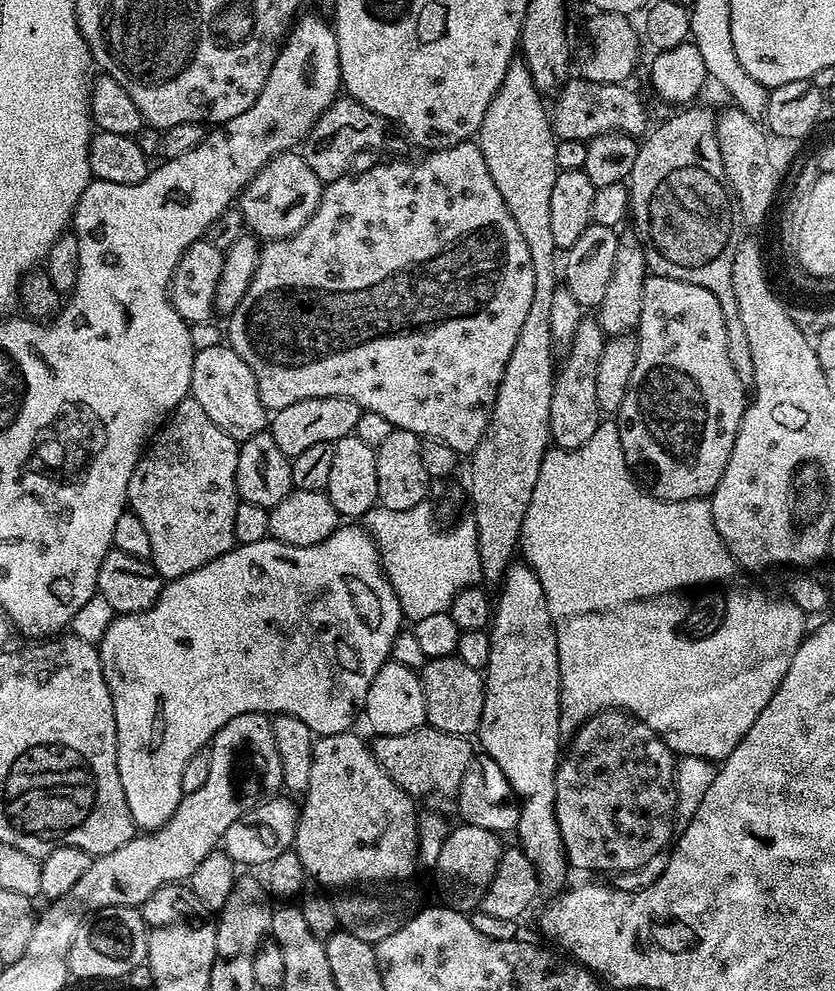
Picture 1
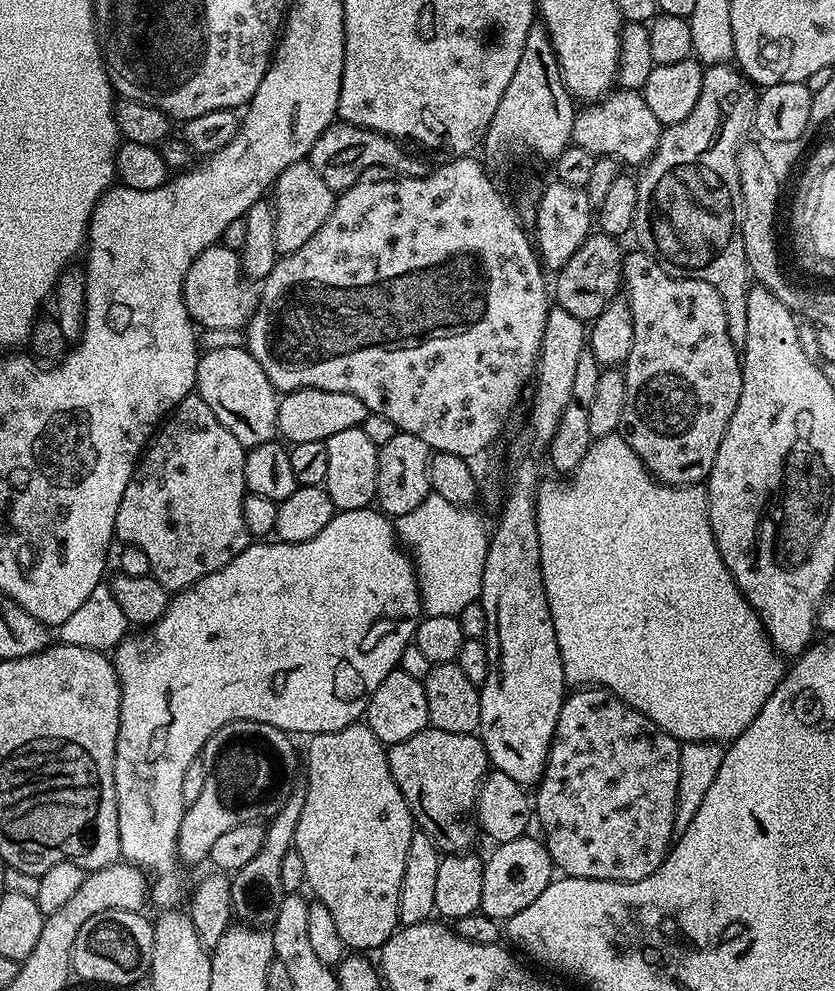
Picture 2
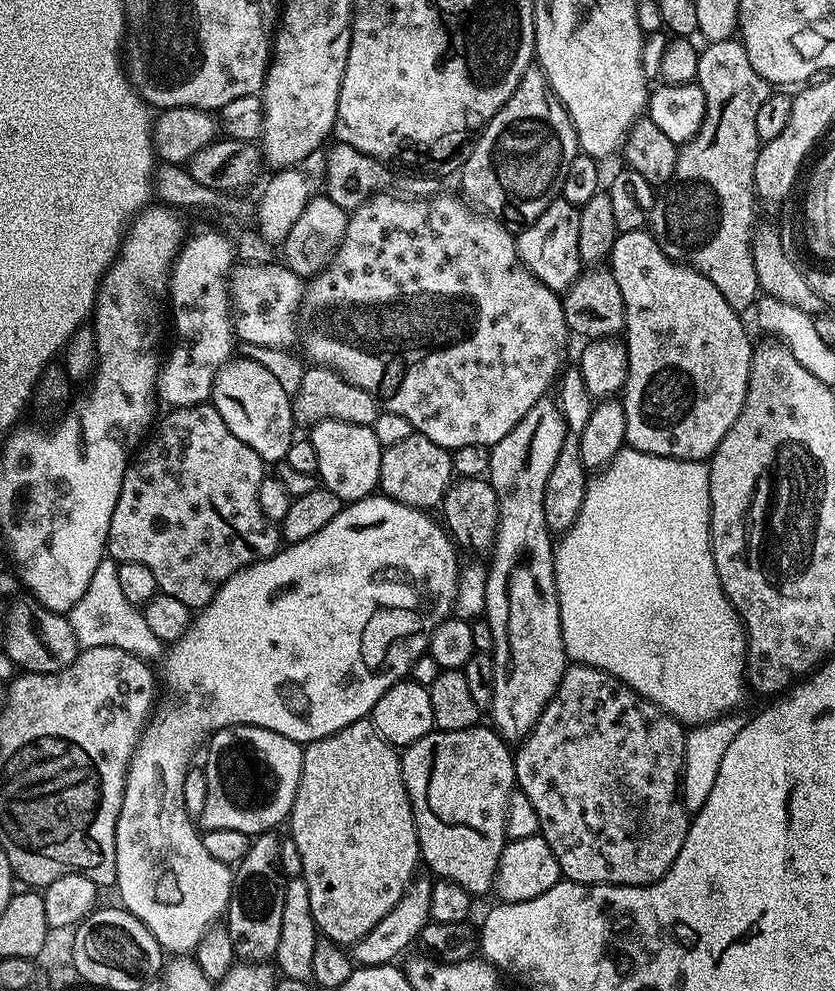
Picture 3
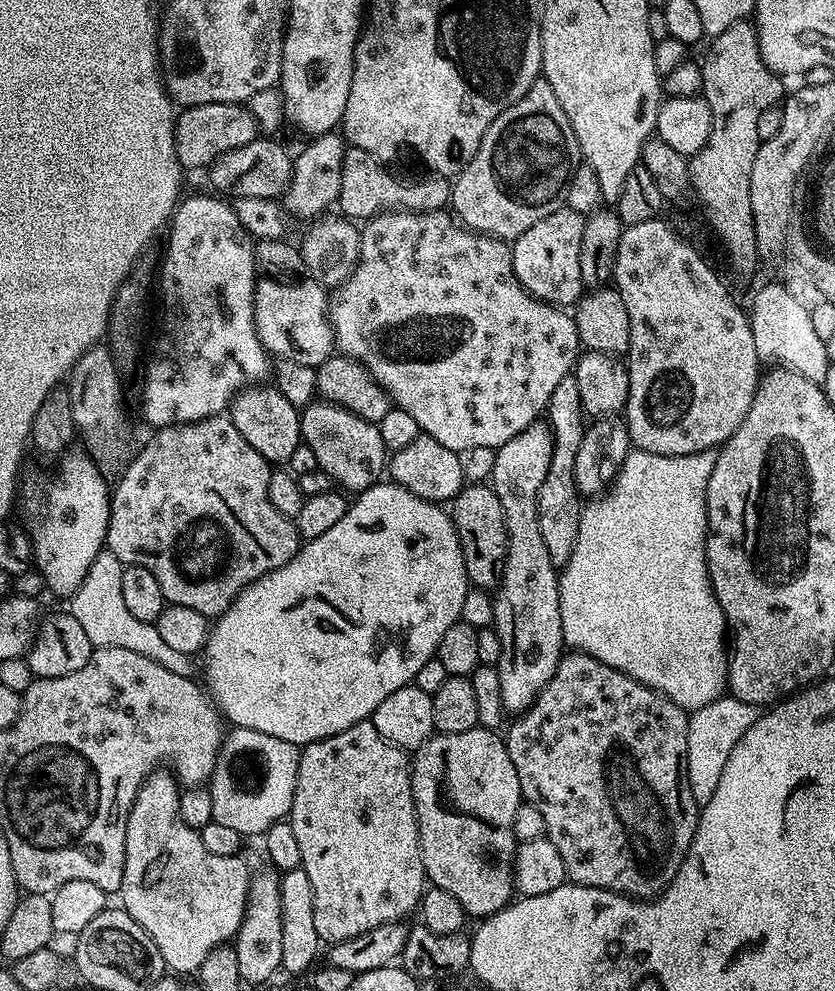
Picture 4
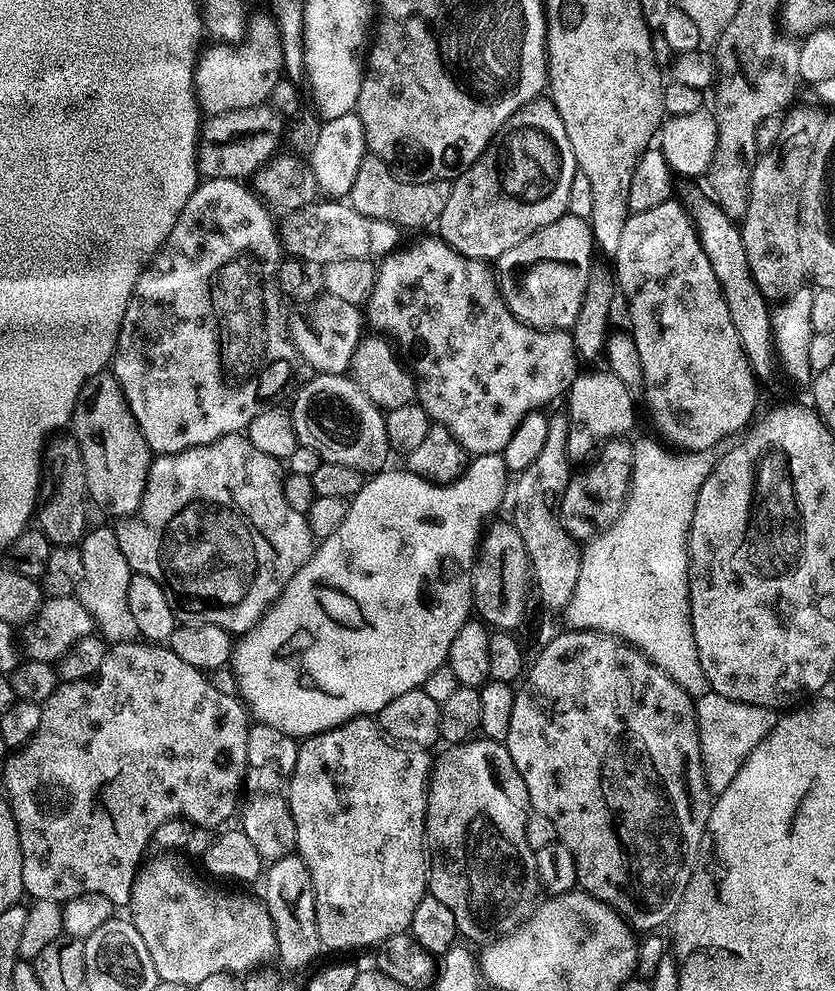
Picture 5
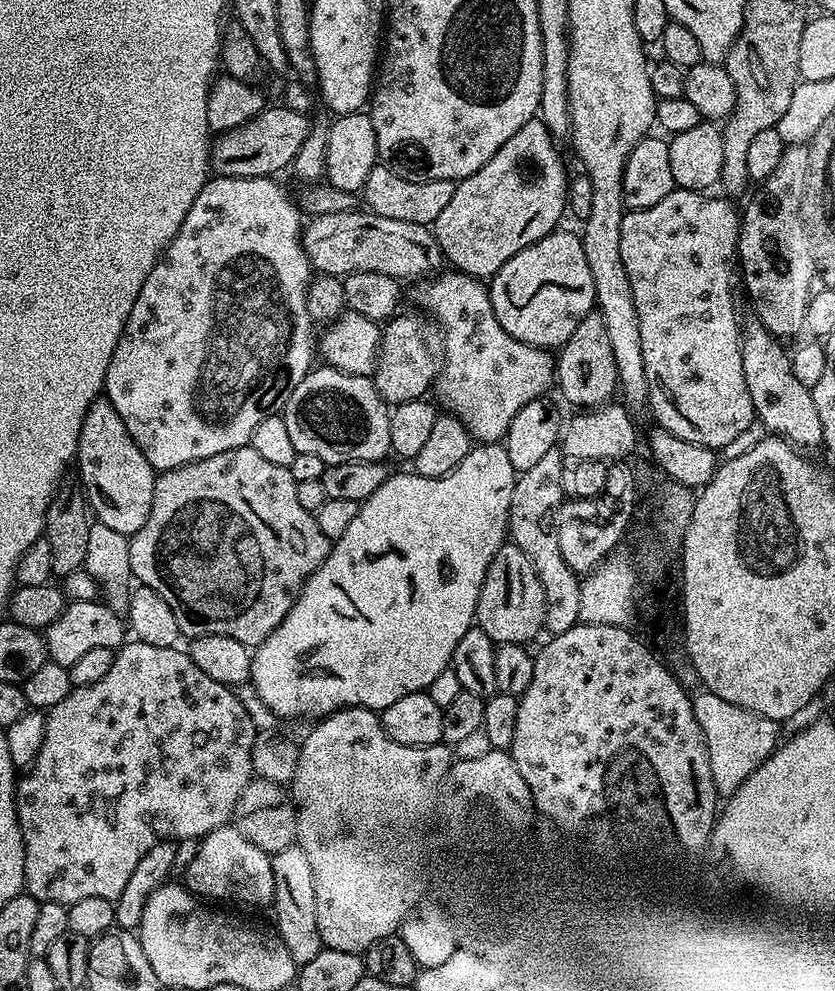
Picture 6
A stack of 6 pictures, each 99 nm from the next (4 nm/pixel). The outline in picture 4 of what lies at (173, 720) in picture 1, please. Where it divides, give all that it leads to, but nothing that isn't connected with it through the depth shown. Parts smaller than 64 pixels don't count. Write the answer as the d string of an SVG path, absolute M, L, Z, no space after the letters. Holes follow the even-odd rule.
M377 482L371 488L367 488L365 492L359 493L349 503L346 514L342 514L342 518L336 523L331 530L326 530L326 534L321 534L320 537L314 538L307 542L301 543L300 549L294 554L294 558L290 558L290 562L286 562L286 566L282 566L278 570L274 570L270 574L266 574L262 578L258 578L250 586L246 586L236 596L236 600L231 604L221 616L215 617L214 623L211 625L208 634L208 643L205 644L202 653L202 676L208 679L206 683L207 691L210 693L213 700L216 701L216 707L220 709L224 718L229 725L237 728L249 728L250 730L258 730L262 734L270 734L274 738L282 738L282 742L290 742L297 746L305 744L312 744L316 740L322 738L330 738L334 734L338 734L342 730L346 730L350 726L354 726L358 722L369 719L374 710L378 710L382 698L390 698L390 694L394 694L394 690L404 688L407 684L415 681L418 670L422 670L422 666L426 666L426 662L430 662L438 650L438 642L442 642L442 634L446 634L446 630L450 630L450 626L454 626L461 619L463 614L464 603L466 596L470 591L470 583L466 572L466 562L463 561L463 548L460 545L459 535L456 533L455 522L452 520L451 515L441 505L434 504L430 500L423 500L414 494L410 494L410 490L406 490L395 482ZM157 770L141 785L135 789L135 798L131 801L128 809L128 822L125 825L125 873L120 879L119 899L122 898L122 907L124 911L130 914L130 918L134 918L134 922L138 922L138 926L142 926L142 930L146 930L146 934L150 934L150 938L154 942L154 946L158 946L158 954L162 954L165 965L173 973L183 974L182 972L199 973L202 962L206 962L206 958L215 948L227 945L229 941L235 937L236 932L243 924L244 911L247 906L247 892L250 877L250 869L248 864L243 860L243 855L223 856L222 854L210 854L210 850L206 850L206 846L202 846L202 838L199 831L190 826L186 826L186 822L182 822L180 817L180 794L182 788L175 776L167 770Z

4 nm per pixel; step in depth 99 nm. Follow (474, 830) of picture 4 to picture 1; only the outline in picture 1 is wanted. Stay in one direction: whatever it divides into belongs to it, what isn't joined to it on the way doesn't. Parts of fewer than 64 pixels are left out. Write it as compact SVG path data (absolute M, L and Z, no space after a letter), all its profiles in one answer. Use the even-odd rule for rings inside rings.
M422 727L410 730L406 734L382 734L371 741L370 747L378 766L386 770L386 774L403 792L413 798L420 796L455 797L462 782L462 774L466 774L466 766L470 766L474 749L463 736L446 734L437 728Z

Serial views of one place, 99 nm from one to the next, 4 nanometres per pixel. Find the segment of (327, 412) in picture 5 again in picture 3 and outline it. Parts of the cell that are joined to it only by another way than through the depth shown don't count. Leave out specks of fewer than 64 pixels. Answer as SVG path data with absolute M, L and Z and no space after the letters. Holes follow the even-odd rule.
M323 420L311 425L310 432L312 445L318 453L319 483L338 494L341 502L361 500L379 489L382 449L369 425Z

